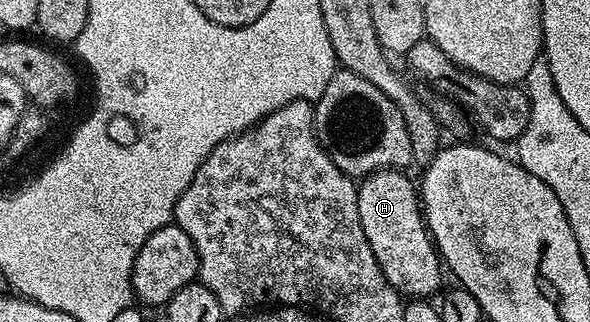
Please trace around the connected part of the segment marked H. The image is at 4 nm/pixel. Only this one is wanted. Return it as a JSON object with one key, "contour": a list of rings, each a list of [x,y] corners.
{"contour":[[[395,168],[376,170],[358,183],[361,228],[365,228],[365,240],[369,240],[369,248],[373,248],[373,256],[377,256],[377,264],[391,287],[408,299],[427,300],[438,288],[444,271],[427,232],[416,183],[414,186],[403,174]]]}

